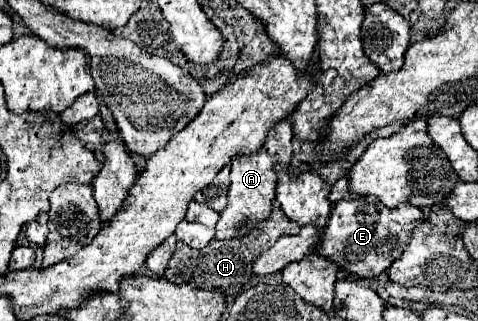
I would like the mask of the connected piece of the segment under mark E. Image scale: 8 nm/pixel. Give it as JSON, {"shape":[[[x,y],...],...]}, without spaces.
{"shape":[[[353,197],[335,203],[329,223],[323,231],[319,255],[329,257],[341,269],[353,273],[353,277],[377,277],[401,257],[407,247],[413,229],[423,219],[423,211],[413,205],[399,205],[389,209],[377,201],[377,197]]]}

